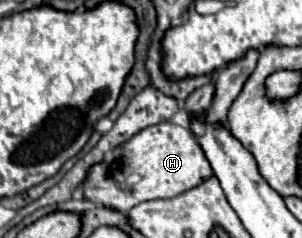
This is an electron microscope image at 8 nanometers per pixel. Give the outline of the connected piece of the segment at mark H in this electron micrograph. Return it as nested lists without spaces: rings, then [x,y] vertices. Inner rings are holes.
[[[172,122],[156,124],[152,128],[138,132],[136,136],[132,136],[132,140],[126,140],[118,148],[116,160],[116,168],[112,168],[112,162],[102,160],[100,164],[94,164],[88,170],[82,182],[84,200],[102,204],[110,210],[128,212],[130,208],[146,200],[174,198],[198,186],[204,178],[212,176],[212,168],[190,130],[176,126]]]

